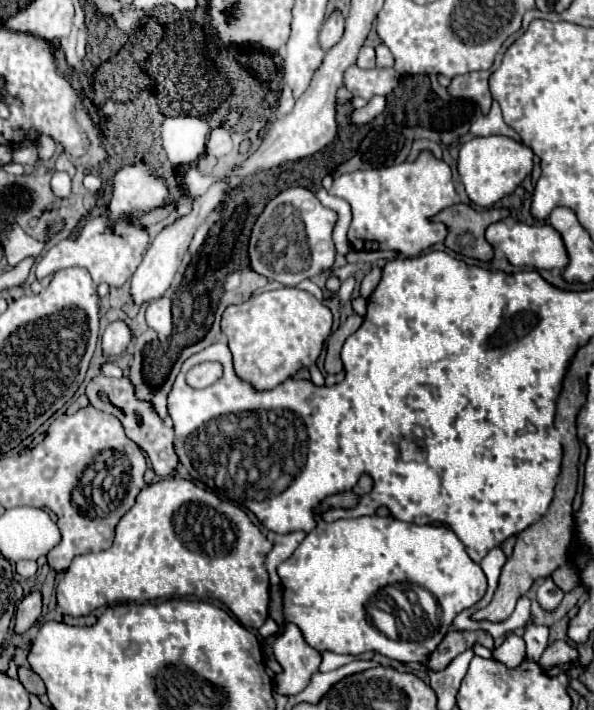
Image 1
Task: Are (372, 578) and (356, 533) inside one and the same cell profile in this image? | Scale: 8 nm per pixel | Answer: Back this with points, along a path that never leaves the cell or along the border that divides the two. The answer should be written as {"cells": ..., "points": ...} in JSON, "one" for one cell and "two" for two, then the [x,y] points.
{"cells":"one","points":[[375,573],[375,554]]}

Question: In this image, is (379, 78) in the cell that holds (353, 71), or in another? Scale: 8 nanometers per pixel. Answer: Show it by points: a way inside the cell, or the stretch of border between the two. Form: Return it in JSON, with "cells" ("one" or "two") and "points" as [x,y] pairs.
{"cells":"one","points":[[366,74]]}

